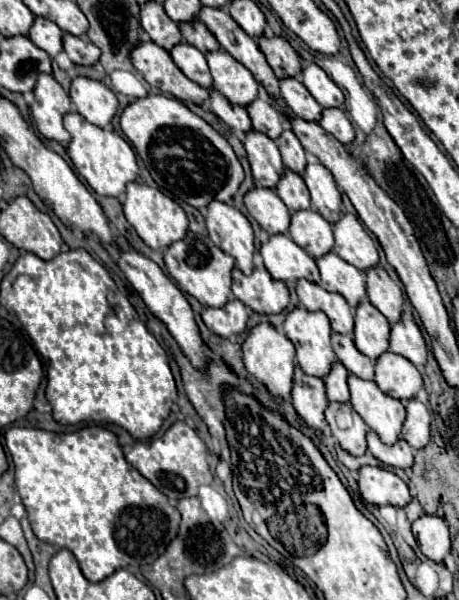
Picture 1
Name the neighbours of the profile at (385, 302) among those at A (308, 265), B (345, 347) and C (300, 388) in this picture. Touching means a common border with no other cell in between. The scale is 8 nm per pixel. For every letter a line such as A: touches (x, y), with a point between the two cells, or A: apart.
A: apart
B: apart
C: apart

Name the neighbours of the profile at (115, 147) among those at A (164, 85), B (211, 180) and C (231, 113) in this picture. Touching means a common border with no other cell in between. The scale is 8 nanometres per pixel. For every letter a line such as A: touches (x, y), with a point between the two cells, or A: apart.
A: apart
B: touches (130, 144)
C: apart

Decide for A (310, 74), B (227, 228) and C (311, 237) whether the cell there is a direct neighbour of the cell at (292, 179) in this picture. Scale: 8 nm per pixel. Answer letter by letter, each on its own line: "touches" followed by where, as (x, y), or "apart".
A: apart
B: apart
C: touches (301, 210)

